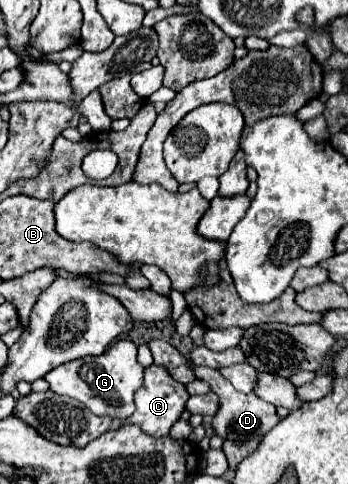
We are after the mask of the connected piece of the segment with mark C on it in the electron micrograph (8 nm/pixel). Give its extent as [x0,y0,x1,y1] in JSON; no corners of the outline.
[128,364,190,436]

